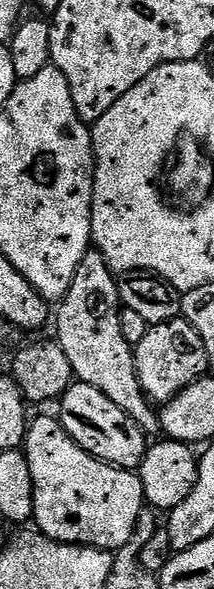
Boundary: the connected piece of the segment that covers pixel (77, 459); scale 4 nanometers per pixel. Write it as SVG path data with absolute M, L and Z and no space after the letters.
M36 416L30 422L23 450L35 485L32 522L36 530L57 543L78 543L114 553L131 541L139 513L147 505L140 474L112 467L87 453L54 416Z

